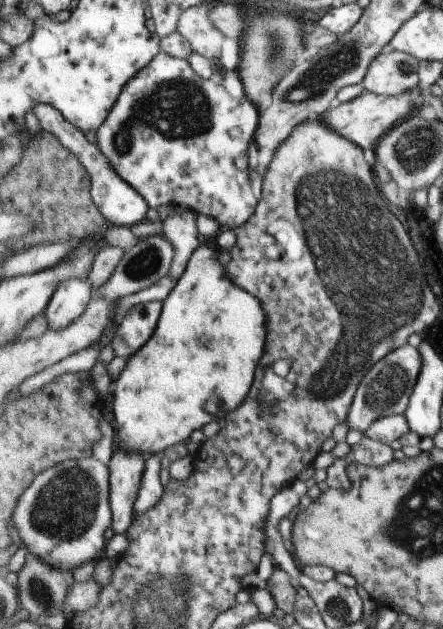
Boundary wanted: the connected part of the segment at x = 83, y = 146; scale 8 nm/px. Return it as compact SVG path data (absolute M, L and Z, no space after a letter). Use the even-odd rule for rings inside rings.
M40 103L36 106L33 114L37 117L42 125L43 130L51 132L60 143L70 152L74 152L79 157L80 162L87 168L92 177L91 195L103 217L110 223L110 226L126 227L131 229L134 225L147 220L148 211L151 209L146 199L130 183L127 183L118 175L118 171L110 165L108 157L98 149L98 146L92 145L84 133L69 123L66 117L54 107L46 103Z

